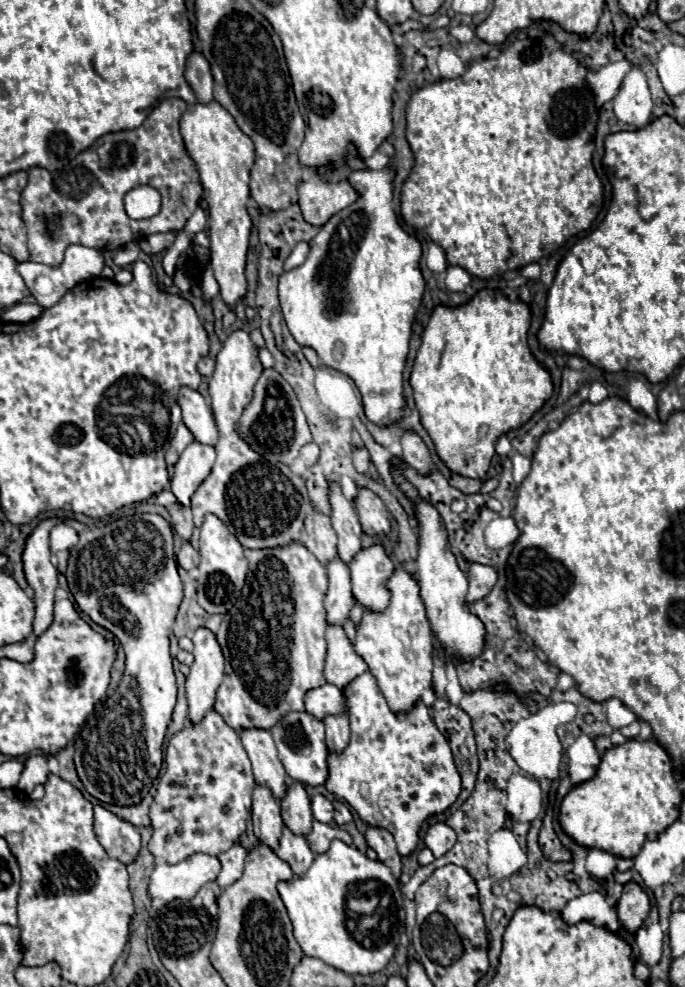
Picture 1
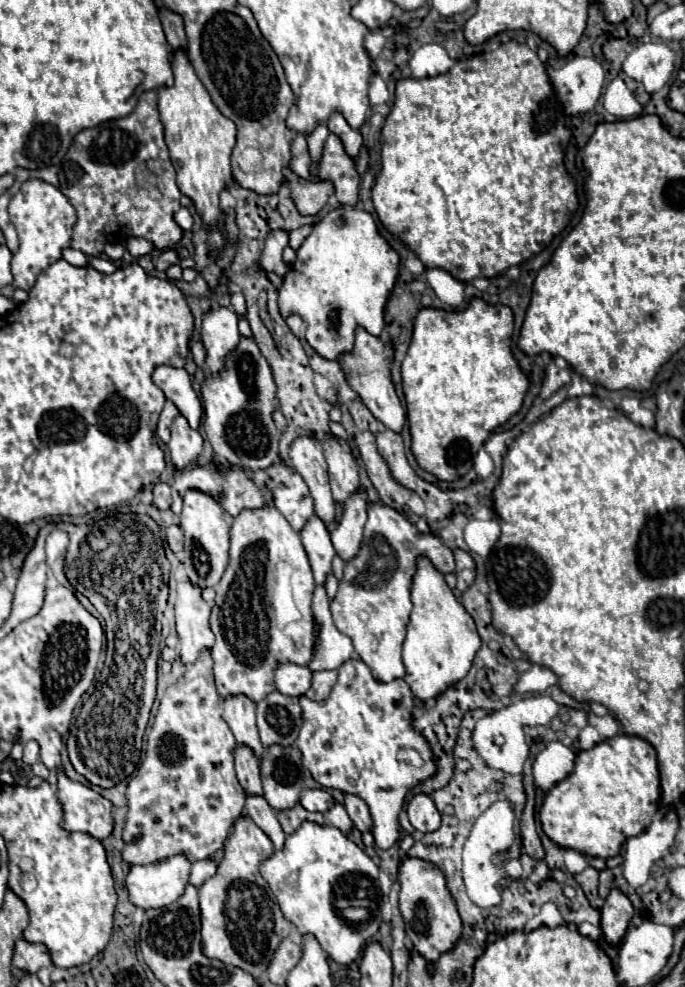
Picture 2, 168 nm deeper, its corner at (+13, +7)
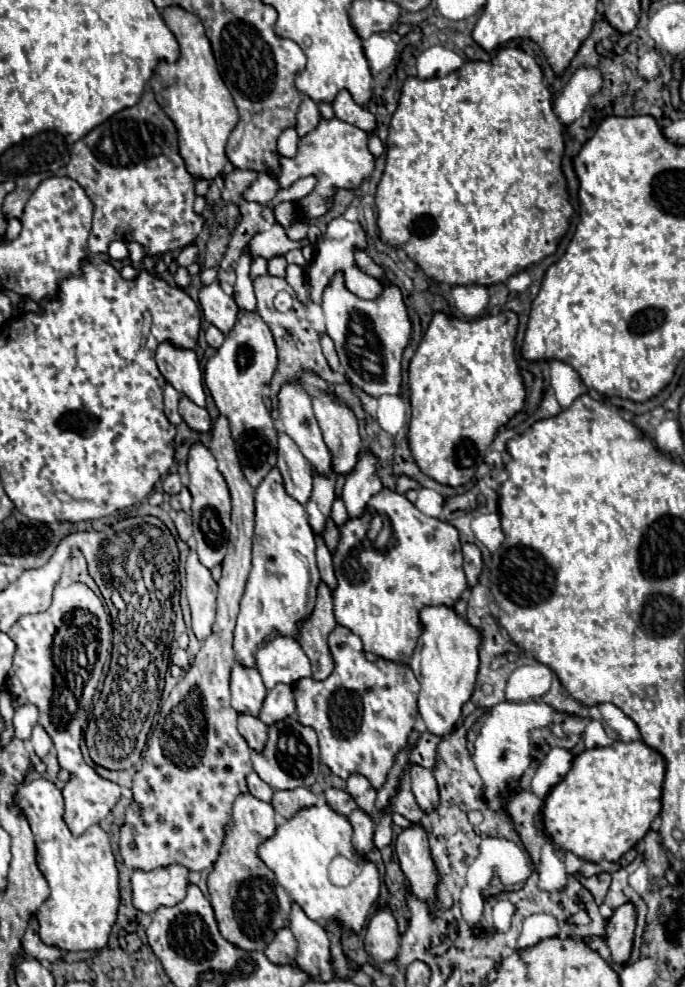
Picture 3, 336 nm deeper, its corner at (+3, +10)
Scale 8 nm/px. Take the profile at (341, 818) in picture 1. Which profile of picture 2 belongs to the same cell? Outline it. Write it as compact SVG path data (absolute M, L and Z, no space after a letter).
M335 803L335 805L327 811L327 821L329 821L329 825L335 825L335 827L341 829L343 833L347 833L347 831L353 827L353 823L351 823L345 807L339 805L339 803Z

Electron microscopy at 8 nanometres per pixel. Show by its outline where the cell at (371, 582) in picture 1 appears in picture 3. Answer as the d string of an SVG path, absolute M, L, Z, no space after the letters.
M361 450L357 466L345 476L343 502L347 512L355 518L365 512L365 506L373 494L381 490L381 480L377 476L377 456L371 450Z

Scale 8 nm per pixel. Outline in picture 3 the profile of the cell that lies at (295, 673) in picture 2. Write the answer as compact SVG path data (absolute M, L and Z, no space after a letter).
M277 636L263 642L255 654L257 668L263 676L263 684L273 688L275 684L293 684L299 678L311 676L311 664L295 638Z

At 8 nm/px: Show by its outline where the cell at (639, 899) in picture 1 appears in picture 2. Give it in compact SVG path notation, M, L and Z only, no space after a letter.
M611 889L611 893L605 899L605 905L601 907L601 929L605 939L613 945L621 943L631 917L633 905L627 899L627 895L621 889Z

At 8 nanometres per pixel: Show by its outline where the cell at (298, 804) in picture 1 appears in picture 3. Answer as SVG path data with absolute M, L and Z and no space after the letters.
M285 718L269 726L269 736L261 752L251 750L251 762L261 780L275 790L293 790L297 786L311 786L319 770L319 746L317 734L311 726L301 726L299 720Z

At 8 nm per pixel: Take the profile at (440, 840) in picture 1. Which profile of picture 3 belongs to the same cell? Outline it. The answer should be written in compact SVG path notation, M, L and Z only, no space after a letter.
M409 766L409 774L411 774L411 788L415 794L417 804L421 806L423 812L431 812L437 808L439 804L439 790L437 790L437 782L431 770L425 770L423 766Z

